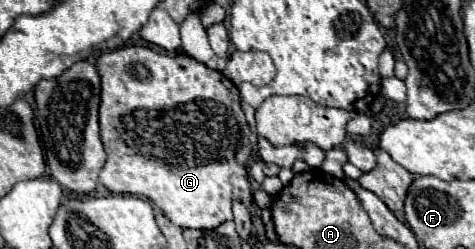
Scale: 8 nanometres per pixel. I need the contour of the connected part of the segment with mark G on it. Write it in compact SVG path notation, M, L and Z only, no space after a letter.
M123 46L103 52L95 58L95 68L101 76L99 126L107 152L99 180L109 192L143 196L161 208L175 226L199 230L213 230L231 220L231 198L251 204L247 176L251 130L241 110L239 90L229 78L189 54L159 54L147 46Z

